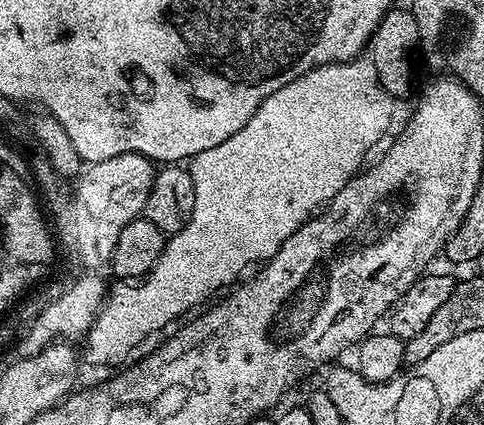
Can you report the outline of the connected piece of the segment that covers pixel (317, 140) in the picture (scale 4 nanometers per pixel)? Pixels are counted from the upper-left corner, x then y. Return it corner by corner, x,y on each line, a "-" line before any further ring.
370,58
327,63
289,81
289,85
277,89
277,93
269,93
269,97
261,101
257,113
253,113
229,141
221,141
221,145
197,153
189,163
195,194
193,217
189,217
185,229
164,242
161,257
148,275
138,281
116,282
108,290
85,336
92,361
121,362
131,347
141,346
158,331
166,332
166,327
178,315
194,312
202,299
209,298
214,291
230,288
250,263
259,265
273,258
281,245
285,245
285,241
289,241
289,237
293,237
293,233
297,233
297,229
301,229
301,225
320,208
330,203
331,198
364,166
367,150
391,127
391,114
395,111
391,103
394,103
393,97
381,85

